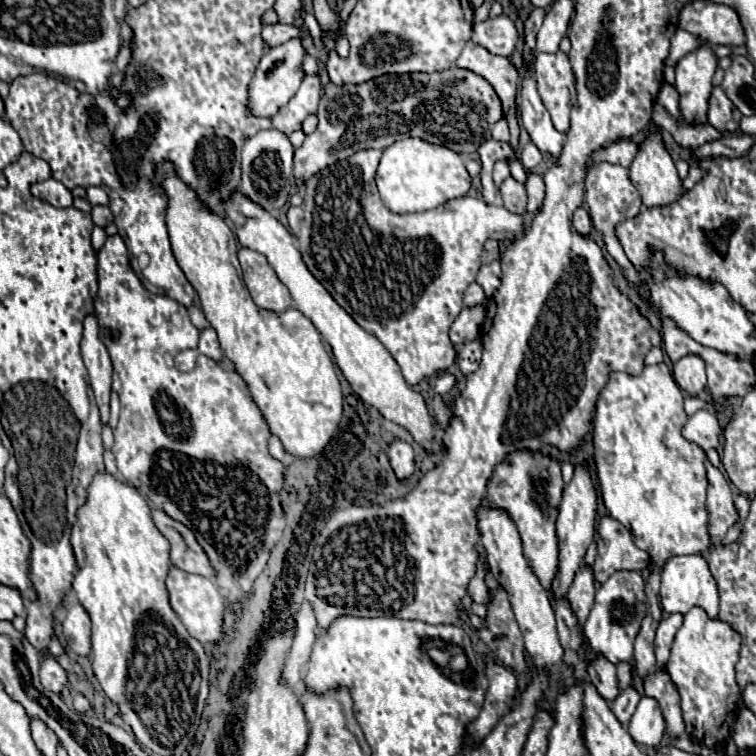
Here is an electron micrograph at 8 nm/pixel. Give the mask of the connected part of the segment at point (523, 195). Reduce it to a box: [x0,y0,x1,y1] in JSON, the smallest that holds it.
[499,177,527,215]

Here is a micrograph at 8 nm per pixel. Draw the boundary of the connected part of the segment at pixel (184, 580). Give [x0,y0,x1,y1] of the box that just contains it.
[167,567,225,643]

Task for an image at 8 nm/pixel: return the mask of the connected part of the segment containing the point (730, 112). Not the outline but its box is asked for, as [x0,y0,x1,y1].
[709,87,741,133]

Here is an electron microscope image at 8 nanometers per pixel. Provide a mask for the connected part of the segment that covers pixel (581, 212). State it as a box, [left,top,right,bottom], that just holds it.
[573,207,593,235]

